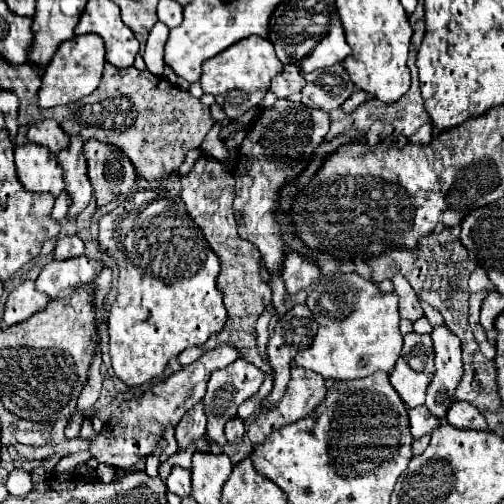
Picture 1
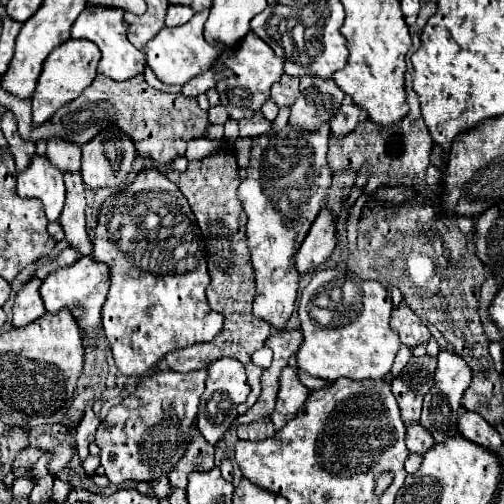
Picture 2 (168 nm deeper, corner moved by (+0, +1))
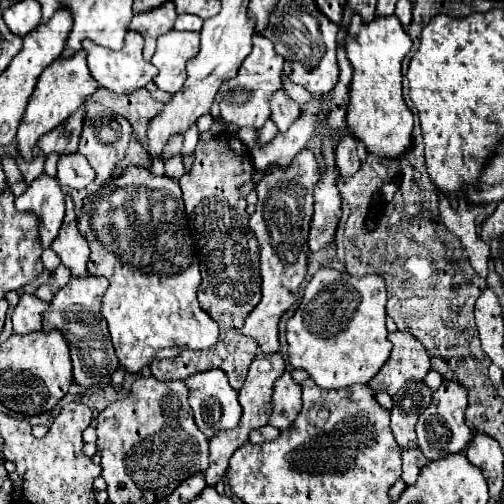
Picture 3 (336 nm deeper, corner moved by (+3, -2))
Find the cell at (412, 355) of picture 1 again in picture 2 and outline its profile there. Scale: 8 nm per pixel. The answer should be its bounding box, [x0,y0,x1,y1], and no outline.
[391,355,435,423]

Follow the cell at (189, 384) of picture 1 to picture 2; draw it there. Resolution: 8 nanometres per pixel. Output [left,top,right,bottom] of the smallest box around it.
[95,367,207,485]

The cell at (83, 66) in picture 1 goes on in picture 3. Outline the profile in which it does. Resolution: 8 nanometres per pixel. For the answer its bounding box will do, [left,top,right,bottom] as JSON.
[16,50,100,160]

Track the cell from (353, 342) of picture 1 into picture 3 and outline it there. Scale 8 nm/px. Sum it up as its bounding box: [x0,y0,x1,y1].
[286,268,390,390]

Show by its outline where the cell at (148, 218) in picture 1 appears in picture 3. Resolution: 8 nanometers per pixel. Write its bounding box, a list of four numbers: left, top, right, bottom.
[78,168,218,372]

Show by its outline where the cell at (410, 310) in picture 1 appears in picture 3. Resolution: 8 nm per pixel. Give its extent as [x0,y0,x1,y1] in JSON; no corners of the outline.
[368,332,430,396]

